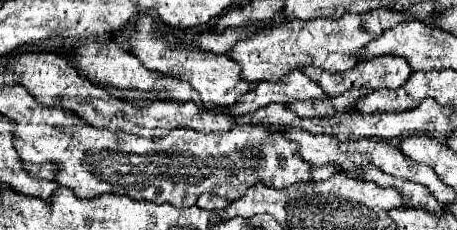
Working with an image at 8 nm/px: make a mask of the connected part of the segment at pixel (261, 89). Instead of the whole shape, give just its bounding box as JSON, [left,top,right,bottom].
[221,70,325,114]

